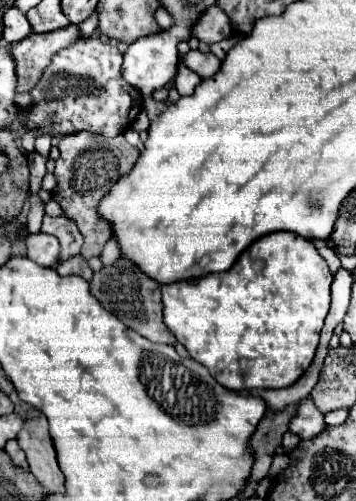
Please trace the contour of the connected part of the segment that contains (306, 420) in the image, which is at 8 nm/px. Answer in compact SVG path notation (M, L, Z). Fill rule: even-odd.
M302 399L298 407L298 415L290 423L290 431L300 435L302 439L314 439L314 435L326 431L324 415L314 407L312 399Z

